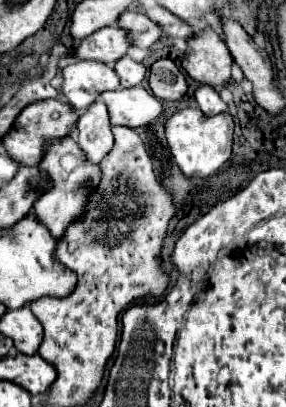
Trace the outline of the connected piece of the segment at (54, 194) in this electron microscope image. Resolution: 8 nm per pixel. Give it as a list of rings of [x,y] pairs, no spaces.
[[[76,136],[62,138],[60,142],[52,142],[38,166],[48,172],[48,176],[52,180],[52,186],[46,190],[46,194],[42,194],[42,198],[36,200],[34,216],[58,240],[66,234],[66,228],[72,222],[82,220],[82,216],[86,214],[88,200],[90,200],[92,194],[96,194],[96,184],[102,178],[102,170],[100,170],[98,164],[86,162],[86,154],[82,154],[82,148],[78,146]]]

